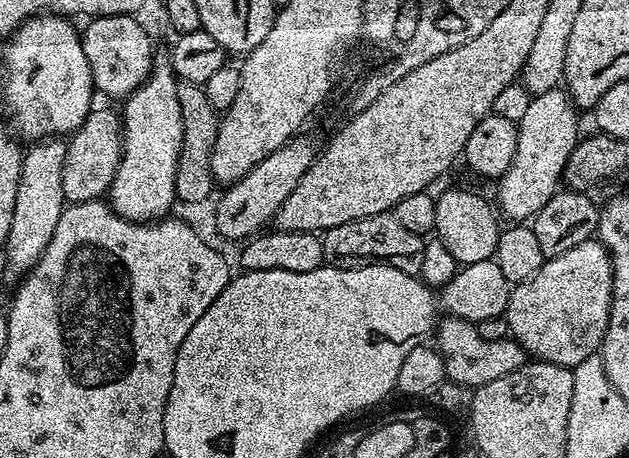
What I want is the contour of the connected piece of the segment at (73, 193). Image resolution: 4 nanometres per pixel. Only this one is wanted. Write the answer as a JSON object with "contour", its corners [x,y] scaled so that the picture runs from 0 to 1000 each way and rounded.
{"contour":[[[149,236],[137,262],[105,310],[105,358],[95,362],[95,400],[102,439],[108,445],[149,441],[164,434],[178,413],[181,376],[188,376],[191,343],[197,330],[194,258],[178,240]]]}

